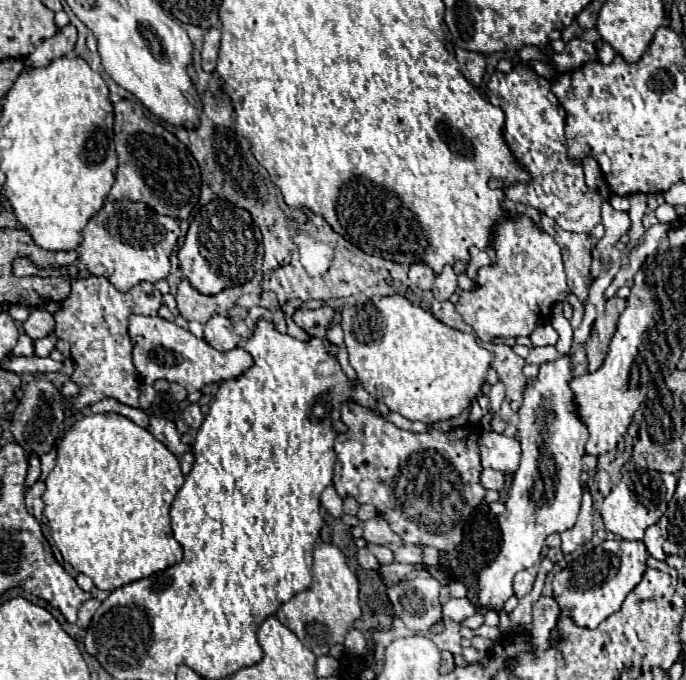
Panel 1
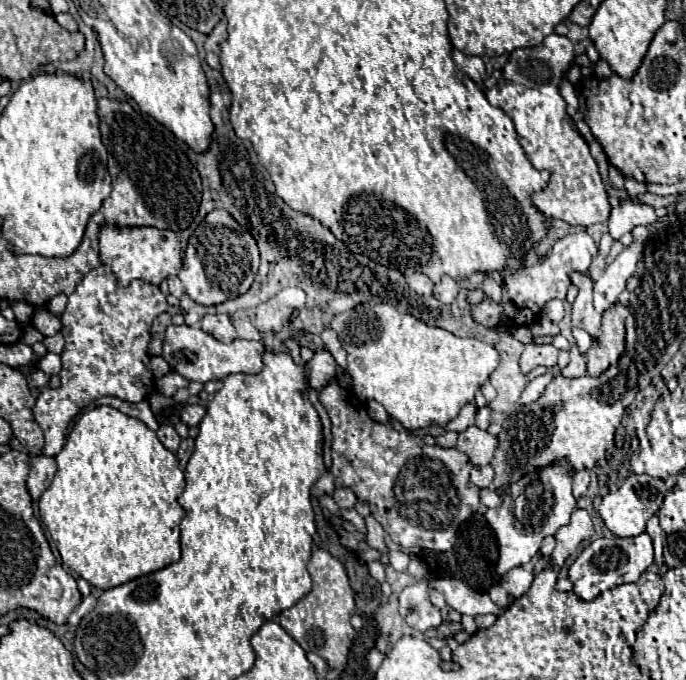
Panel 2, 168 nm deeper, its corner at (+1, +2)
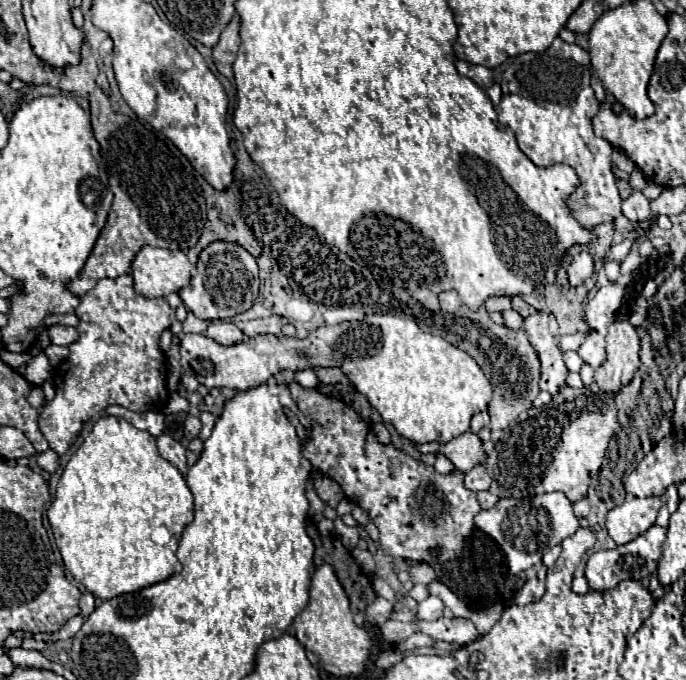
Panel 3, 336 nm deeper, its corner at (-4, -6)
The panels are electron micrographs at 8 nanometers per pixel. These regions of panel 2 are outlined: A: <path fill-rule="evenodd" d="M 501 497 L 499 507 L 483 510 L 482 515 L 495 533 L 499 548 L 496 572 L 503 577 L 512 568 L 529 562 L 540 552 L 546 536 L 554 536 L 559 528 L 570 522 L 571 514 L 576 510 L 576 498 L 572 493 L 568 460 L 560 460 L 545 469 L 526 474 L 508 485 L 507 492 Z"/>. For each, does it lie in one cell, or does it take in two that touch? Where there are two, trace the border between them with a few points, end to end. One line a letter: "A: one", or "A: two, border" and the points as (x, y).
A: one

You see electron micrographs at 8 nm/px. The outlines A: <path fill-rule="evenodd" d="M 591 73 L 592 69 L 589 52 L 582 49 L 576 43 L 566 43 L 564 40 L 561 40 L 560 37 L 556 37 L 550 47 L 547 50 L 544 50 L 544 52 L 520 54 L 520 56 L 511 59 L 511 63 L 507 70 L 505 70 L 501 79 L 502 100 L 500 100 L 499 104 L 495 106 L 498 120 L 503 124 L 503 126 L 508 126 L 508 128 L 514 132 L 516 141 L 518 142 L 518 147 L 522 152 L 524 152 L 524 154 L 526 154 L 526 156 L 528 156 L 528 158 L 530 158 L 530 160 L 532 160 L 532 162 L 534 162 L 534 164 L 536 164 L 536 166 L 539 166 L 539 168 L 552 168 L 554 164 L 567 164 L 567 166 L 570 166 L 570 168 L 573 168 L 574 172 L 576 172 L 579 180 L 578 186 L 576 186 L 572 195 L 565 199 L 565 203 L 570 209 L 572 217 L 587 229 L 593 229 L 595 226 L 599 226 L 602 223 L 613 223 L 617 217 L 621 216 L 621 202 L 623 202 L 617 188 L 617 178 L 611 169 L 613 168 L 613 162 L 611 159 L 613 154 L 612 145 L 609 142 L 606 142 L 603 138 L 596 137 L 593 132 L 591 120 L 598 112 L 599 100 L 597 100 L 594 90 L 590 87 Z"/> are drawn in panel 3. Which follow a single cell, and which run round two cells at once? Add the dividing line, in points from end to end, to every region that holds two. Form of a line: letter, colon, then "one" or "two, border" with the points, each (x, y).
A: one

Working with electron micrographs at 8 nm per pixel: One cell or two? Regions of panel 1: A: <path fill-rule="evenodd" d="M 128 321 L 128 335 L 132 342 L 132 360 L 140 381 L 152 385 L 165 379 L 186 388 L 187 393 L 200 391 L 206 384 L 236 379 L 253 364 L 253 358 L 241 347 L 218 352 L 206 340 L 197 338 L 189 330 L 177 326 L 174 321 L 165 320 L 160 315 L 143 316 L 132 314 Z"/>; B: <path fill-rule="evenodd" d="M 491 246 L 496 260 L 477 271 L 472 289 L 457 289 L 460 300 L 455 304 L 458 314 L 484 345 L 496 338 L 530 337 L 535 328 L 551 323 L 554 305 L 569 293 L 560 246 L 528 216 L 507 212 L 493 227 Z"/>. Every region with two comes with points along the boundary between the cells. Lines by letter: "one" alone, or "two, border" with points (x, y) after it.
A: one
B: one

